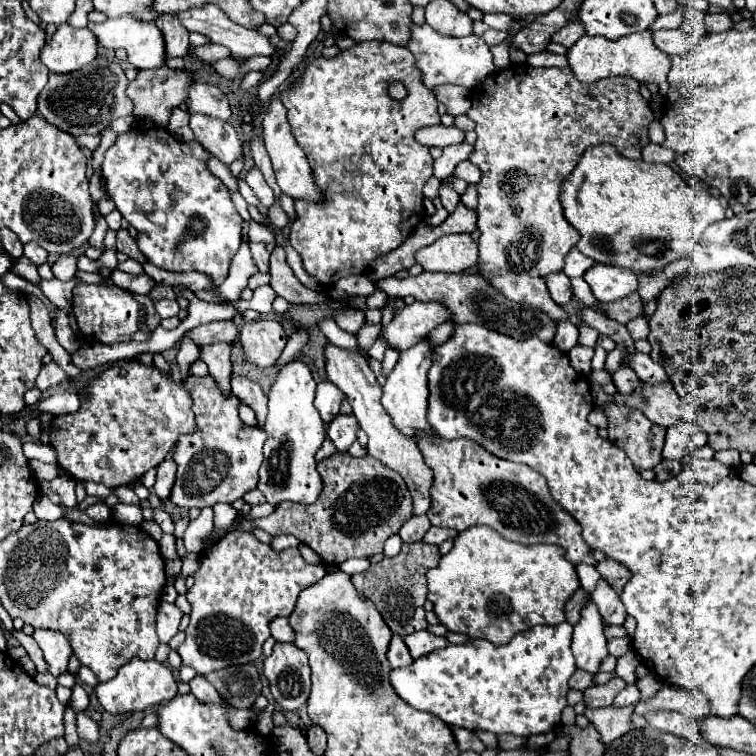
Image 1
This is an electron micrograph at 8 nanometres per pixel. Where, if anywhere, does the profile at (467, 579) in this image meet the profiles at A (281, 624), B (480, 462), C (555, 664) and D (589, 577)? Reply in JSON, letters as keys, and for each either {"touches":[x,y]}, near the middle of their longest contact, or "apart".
{"A":"apart","B":{"touches":[521,542]},"C":{"touches":[515,634]},"D":{"touches":[577,576]}}

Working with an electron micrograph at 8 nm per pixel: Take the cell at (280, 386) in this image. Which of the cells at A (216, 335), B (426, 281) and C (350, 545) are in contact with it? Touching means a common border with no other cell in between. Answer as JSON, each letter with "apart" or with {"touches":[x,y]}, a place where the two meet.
{"A":"apart","B":"apart","C":{"touches":[318,495]}}

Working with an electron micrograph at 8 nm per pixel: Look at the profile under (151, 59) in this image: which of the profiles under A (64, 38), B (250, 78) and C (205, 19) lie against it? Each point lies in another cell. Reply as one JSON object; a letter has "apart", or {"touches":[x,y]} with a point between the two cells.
{"A":{"touches":[94,36]},"B":"apart","C":"apart"}

